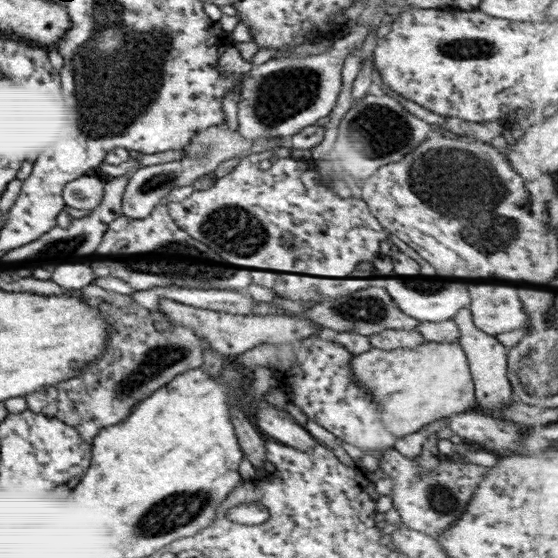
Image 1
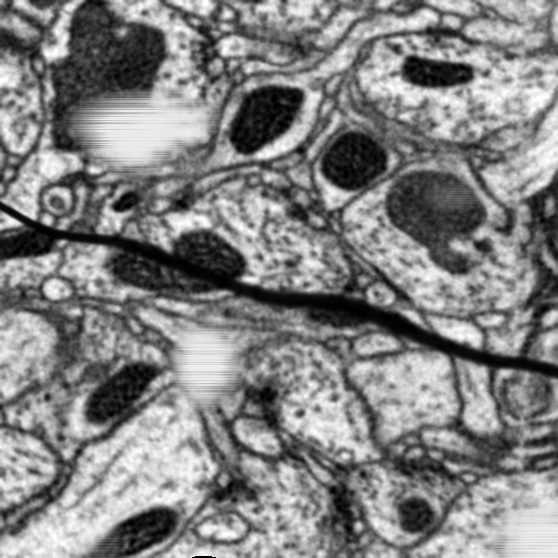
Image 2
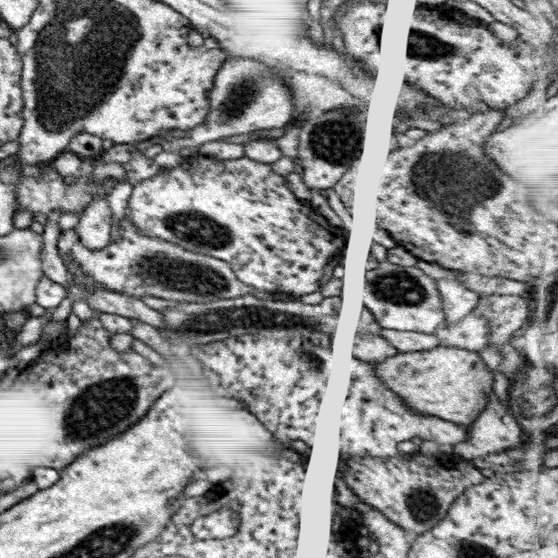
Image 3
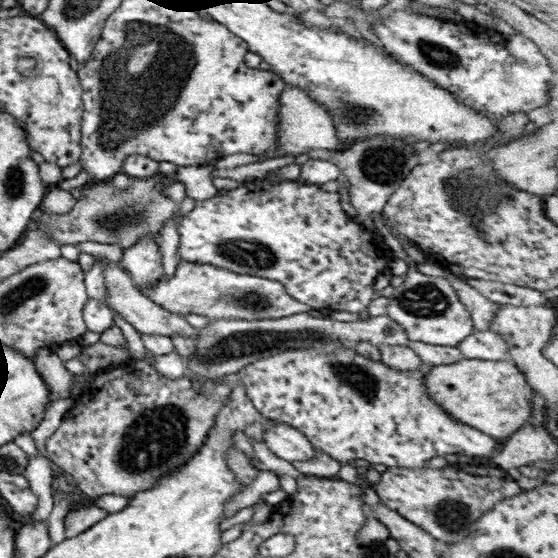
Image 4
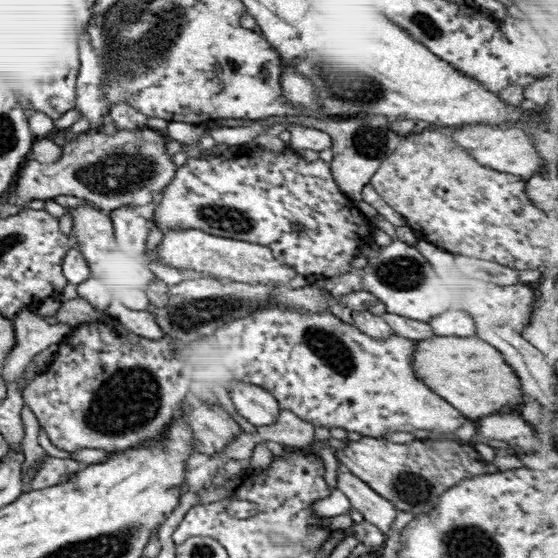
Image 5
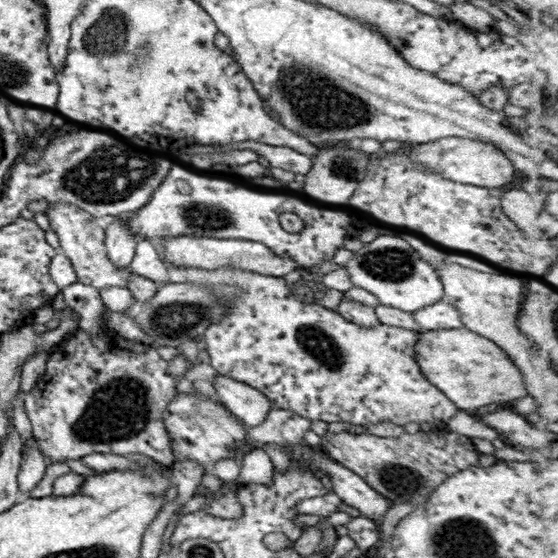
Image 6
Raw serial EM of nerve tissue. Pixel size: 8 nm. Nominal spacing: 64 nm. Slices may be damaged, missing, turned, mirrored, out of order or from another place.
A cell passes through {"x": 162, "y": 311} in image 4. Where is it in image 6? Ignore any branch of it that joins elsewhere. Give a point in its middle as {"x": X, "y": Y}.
{"x": 82, "y": 240}

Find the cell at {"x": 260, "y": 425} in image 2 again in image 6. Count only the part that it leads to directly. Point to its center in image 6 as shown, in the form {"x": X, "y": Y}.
{"x": 252, "y": 408}

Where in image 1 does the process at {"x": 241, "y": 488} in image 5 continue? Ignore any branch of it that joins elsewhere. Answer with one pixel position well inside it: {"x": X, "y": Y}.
{"x": 321, "y": 527}

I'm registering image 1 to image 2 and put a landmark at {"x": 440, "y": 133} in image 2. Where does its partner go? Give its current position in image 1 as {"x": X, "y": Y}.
{"x": 458, "y": 108}

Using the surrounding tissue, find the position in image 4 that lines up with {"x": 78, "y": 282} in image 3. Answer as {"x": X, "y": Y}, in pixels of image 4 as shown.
{"x": 128, "y": 307}

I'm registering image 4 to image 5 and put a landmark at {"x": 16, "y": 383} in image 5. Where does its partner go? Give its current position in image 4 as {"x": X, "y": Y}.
{"x": 41, "y": 433}

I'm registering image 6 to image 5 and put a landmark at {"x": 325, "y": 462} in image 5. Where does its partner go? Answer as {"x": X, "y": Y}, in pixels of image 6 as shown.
{"x": 322, "y": 460}

